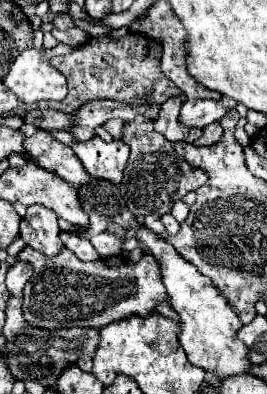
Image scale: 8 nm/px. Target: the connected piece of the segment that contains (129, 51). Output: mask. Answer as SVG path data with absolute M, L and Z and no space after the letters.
M127 34L117 40L95 38L67 56L55 56L51 64L67 76L69 94L63 102L39 102L41 108L73 114L91 100L111 98L121 104L133 104L133 100L149 96L149 88L153 88L153 100L157 100L157 104L163 104L175 94L181 94L181 90L175 88L175 84L161 72L161 44L143 34Z

